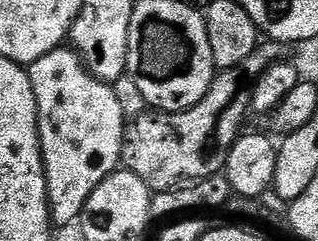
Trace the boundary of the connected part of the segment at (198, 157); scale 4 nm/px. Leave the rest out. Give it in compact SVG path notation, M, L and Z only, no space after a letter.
M276 41L258 42L257 48L253 50L251 57L247 57L247 61L226 71L218 70L214 74L213 83L209 86L203 101L199 101L199 105L186 111L149 109L144 115L136 116L128 124L125 136L124 158L127 160L128 170L138 175L153 193L171 191L182 185L192 184L196 180L222 174L229 159L229 150L242 134L241 122L244 121L249 107L251 108L251 92L257 80L263 78L269 67L286 58L285 51L287 51L286 44Z

